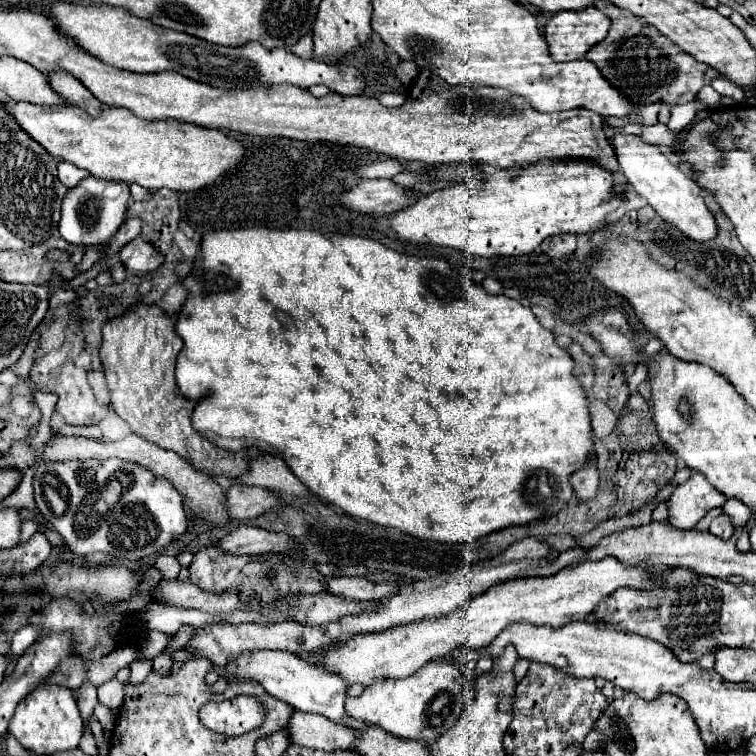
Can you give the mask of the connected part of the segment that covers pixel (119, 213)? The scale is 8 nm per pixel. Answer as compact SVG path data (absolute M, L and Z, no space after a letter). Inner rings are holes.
M93 176L83 178L75 188L71 188L61 206L61 222L59 232L65 242L87 250L91 246L101 246L101 254L109 246L115 232L127 218L127 200L129 200L129 186L125 182L107 182L97 180Z

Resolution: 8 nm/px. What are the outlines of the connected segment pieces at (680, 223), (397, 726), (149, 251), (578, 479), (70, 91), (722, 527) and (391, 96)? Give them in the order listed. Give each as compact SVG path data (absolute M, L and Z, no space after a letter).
M615 132L611 136L611 146L615 148L617 162L629 184L635 188L639 196L647 198L647 202L665 222L677 226L679 230L683 230L683 234L691 236L697 242L707 242L715 238L717 224L711 210L705 206L701 198L699 186L677 164L673 164L659 146L647 144L639 136L625 132Z
M433 660L407 678L375 682L375 686L365 688L361 696L347 698L345 712L351 718L375 724L397 738L411 738L431 744L435 738L455 726L463 714L463 686L465 678L453 664Z
M137 236L133 238L129 244L125 244L121 248L121 262L125 264L127 270L135 272L135 274L145 274L145 272L153 272L163 264L163 254L159 254L155 250L155 246L145 238L145 236Z
M591 460L587 462L587 468L583 466L583 470L575 472L571 476L571 484L575 488L575 496L579 500L591 500L597 494L597 486L599 486L599 468L597 462Z
M65 70L45 72L45 76L47 76L49 86L51 86L61 98L65 98L67 104L77 106L77 108L85 110L85 112L91 114L91 116L99 114L97 110L99 110L101 102L99 102L99 100L97 100L97 98L95 98L95 96L93 96L75 76L67 74Z
M721 514L719 518L715 518L715 520L711 522L709 532L711 532L711 534L715 534L715 536L719 536L721 540L729 540L729 538L731 538L731 534L733 534L733 526L731 526L729 516Z
M387 92L387 94L381 94L379 96L379 102L383 102L383 106L387 106L387 108L397 108L405 100L407 100L405 94L395 94L395 92Z

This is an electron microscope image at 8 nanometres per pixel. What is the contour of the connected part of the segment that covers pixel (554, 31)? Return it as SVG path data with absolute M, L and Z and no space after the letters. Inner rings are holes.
M595 6L587 10L565 10L555 14L545 26L545 40L555 62L585 58L587 50L599 44L609 32L611 20Z

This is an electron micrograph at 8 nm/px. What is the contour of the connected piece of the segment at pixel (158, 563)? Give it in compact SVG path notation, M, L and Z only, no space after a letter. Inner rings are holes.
M161 554L161 556L157 556L157 560L153 562L153 566L161 570L162 580L176 579L177 574L179 574L179 570L181 570L181 566L179 566L177 558L173 558L173 556L167 556L167 554Z

